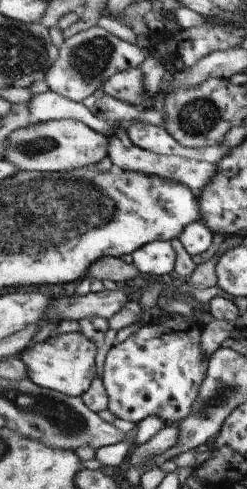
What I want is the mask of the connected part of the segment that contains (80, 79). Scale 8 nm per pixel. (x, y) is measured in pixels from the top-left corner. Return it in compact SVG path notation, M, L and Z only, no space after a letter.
M95 25L64 40L59 47L59 59L47 73L44 85L75 103L81 103L95 91L103 90L105 83L117 73L141 67L149 56L147 47L142 48L135 43L119 39L107 29Z

